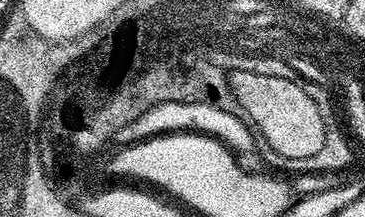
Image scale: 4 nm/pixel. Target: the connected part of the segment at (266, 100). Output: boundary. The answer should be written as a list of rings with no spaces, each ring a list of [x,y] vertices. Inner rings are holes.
[[[235,74],[232,85],[252,115],[247,120],[261,137],[267,141],[267,146],[275,154],[280,154],[283,160],[304,159],[309,156],[320,156],[328,145],[328,125],[323,122],[321,112],[313,99],[305,94],[304,89],[299,88],[293,80],[264,78],[255,74]]]

